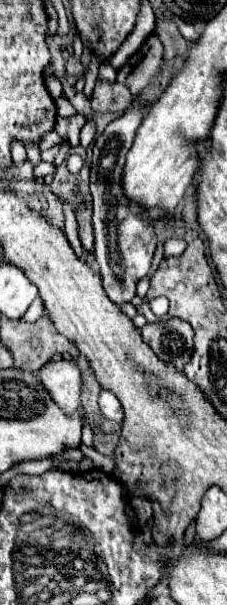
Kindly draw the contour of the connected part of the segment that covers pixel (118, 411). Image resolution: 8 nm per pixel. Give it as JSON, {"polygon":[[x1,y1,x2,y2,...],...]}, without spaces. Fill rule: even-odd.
{"polygon":[[101,391,101,395,99,395,99,409,101,409,103,417,113,419,117,423,123,421,123,407,121,407,119,399,111,391]]}

